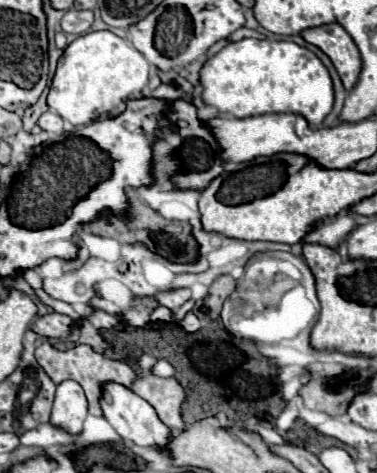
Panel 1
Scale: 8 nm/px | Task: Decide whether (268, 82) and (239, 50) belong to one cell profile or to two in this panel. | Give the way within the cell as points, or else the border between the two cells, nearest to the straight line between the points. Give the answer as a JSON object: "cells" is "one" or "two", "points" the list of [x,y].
{"cells":"one","points":[[272,67]]}

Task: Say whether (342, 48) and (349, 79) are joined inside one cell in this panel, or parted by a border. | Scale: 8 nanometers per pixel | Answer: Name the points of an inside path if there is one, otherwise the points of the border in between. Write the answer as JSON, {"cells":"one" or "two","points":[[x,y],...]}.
{"cells":"one","points":[[351,76]]}

